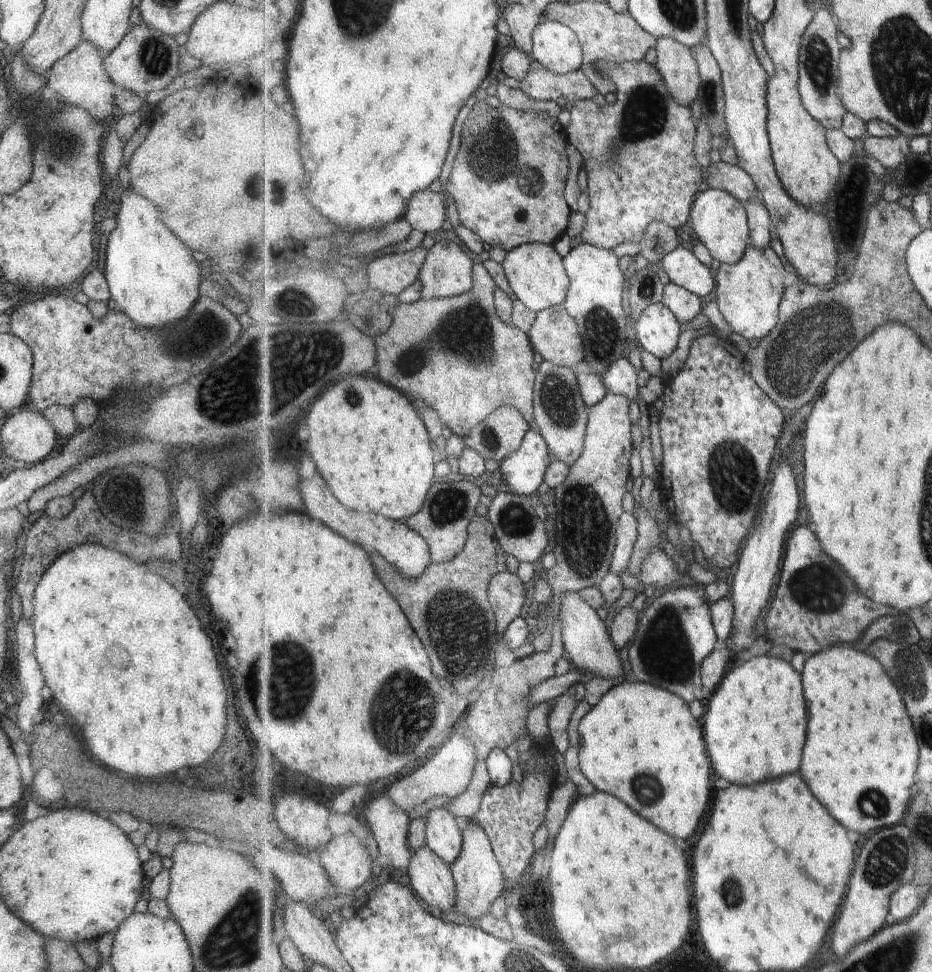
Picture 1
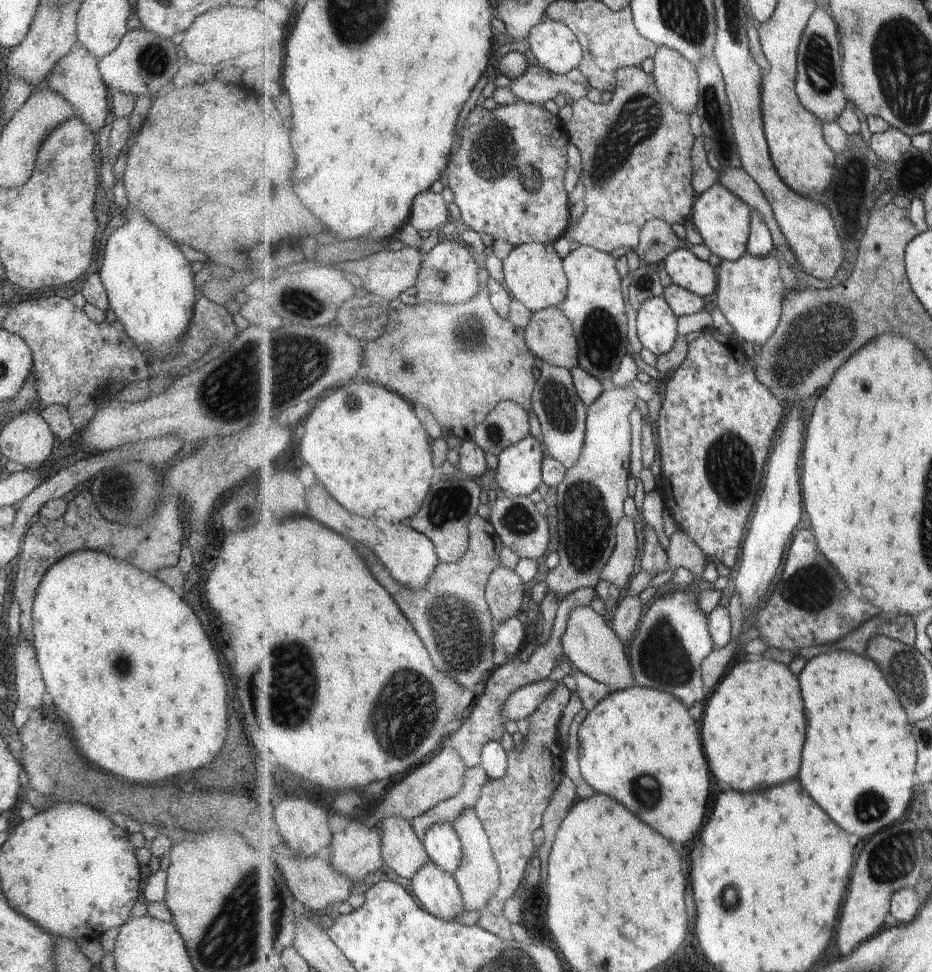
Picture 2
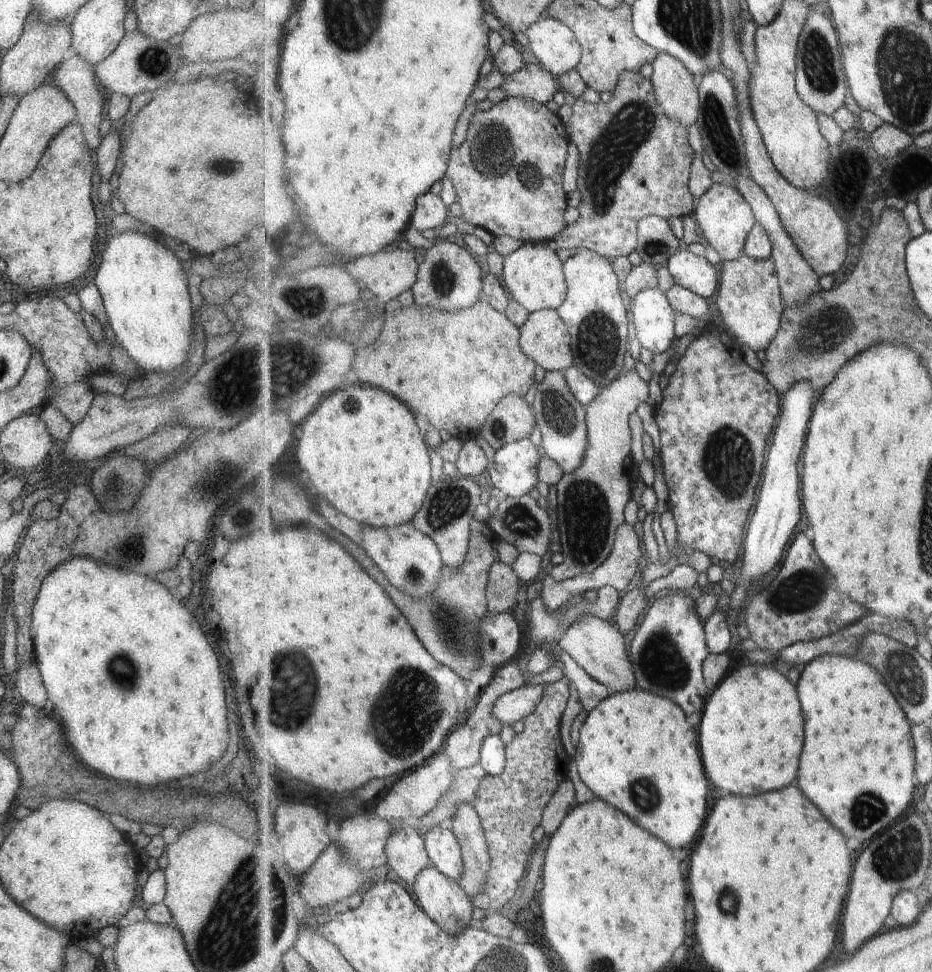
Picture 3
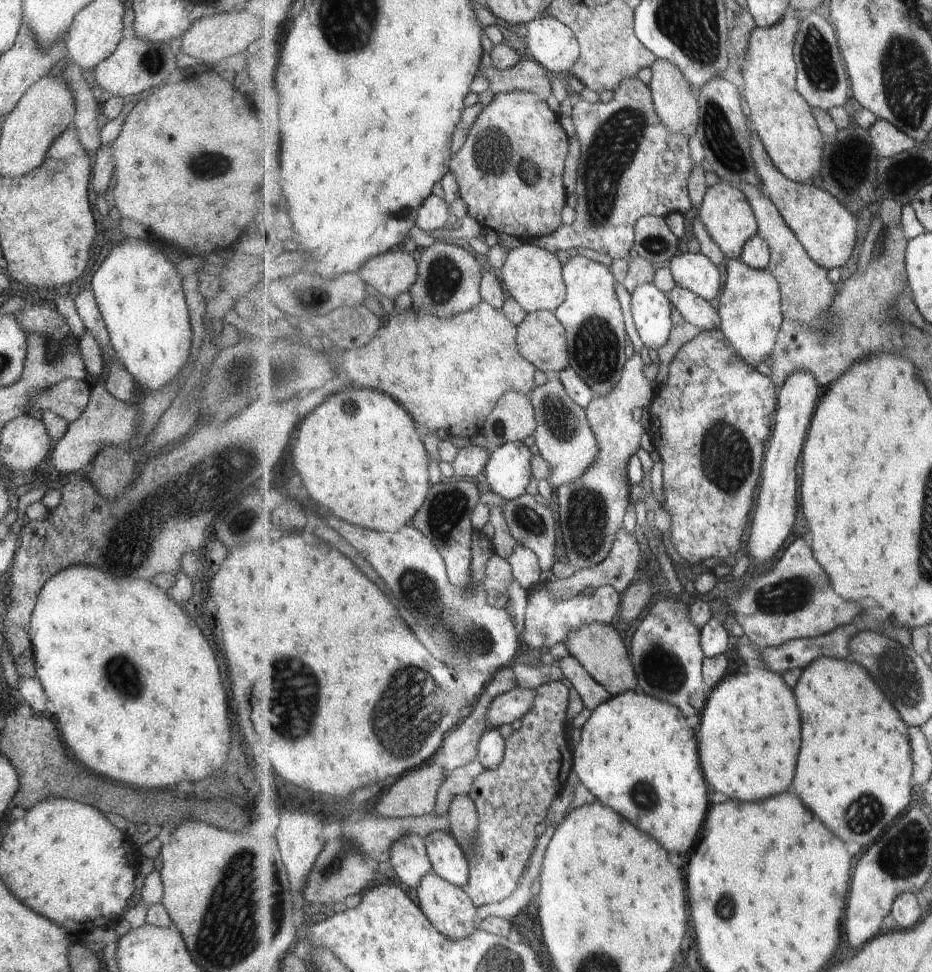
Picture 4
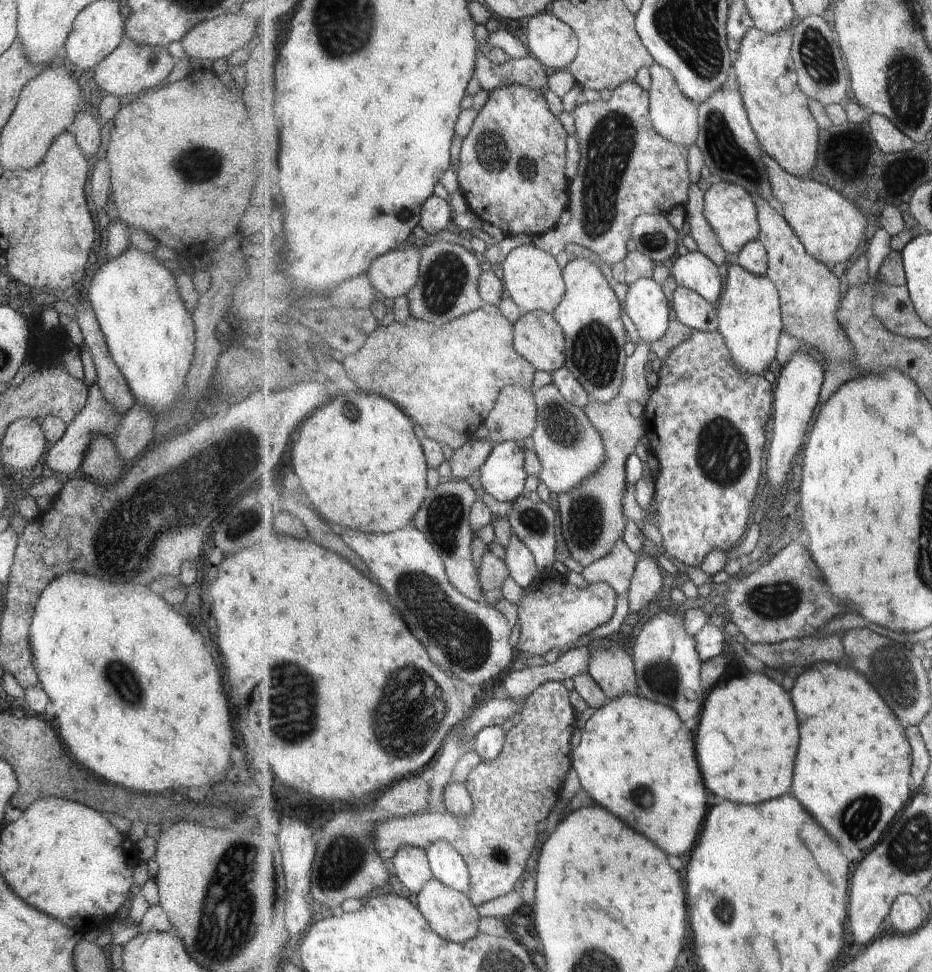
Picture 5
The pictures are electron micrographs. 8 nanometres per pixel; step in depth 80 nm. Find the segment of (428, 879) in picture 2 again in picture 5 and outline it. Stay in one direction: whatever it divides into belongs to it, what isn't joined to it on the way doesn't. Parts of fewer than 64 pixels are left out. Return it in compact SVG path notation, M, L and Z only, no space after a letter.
M433 877L417 894L418 907L426 916L434 931L449 942L465 944L472 941L480 932L480 917L477 906L462 892L443 884L437 877Z

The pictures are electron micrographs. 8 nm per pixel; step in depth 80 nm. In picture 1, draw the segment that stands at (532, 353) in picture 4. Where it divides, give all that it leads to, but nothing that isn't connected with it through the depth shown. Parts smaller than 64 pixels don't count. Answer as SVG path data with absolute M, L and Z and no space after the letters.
M553 305L537 312L528 336L535 352L545 361L573 368L586 360L586 347L579 325L564 305Z

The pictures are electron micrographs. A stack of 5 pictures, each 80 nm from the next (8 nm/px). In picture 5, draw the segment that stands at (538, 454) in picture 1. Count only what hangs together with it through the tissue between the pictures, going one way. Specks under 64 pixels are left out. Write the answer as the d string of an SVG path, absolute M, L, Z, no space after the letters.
M507 441L494 445L487 462L480 468L481 486L489 495L499 501L515 502L525 495L525 480L527 480L526 450L517 446L517 442Z

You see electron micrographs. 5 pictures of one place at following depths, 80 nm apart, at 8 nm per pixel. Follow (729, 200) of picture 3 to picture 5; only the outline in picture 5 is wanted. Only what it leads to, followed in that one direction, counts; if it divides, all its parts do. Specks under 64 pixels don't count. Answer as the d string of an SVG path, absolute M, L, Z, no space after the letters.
M727 180L714 183L707 189L704 215L717 233L721 246L729 254L738 255L747 243L756 241L761 235L758 208L752 194L741 185Z

